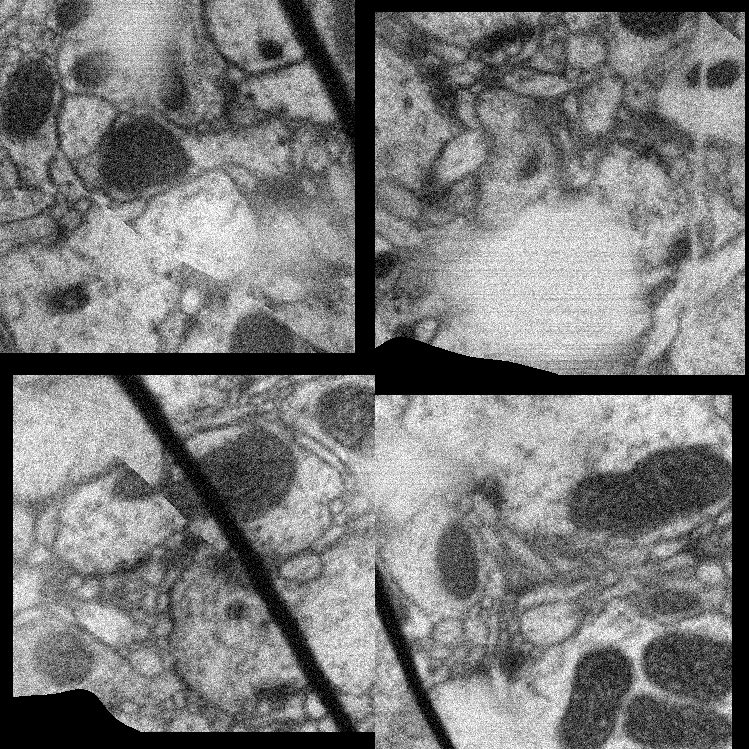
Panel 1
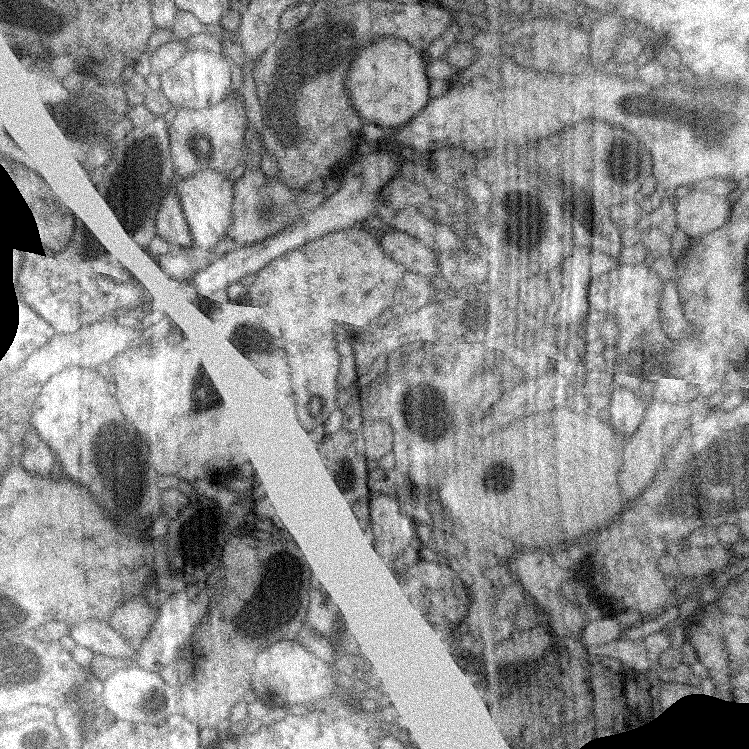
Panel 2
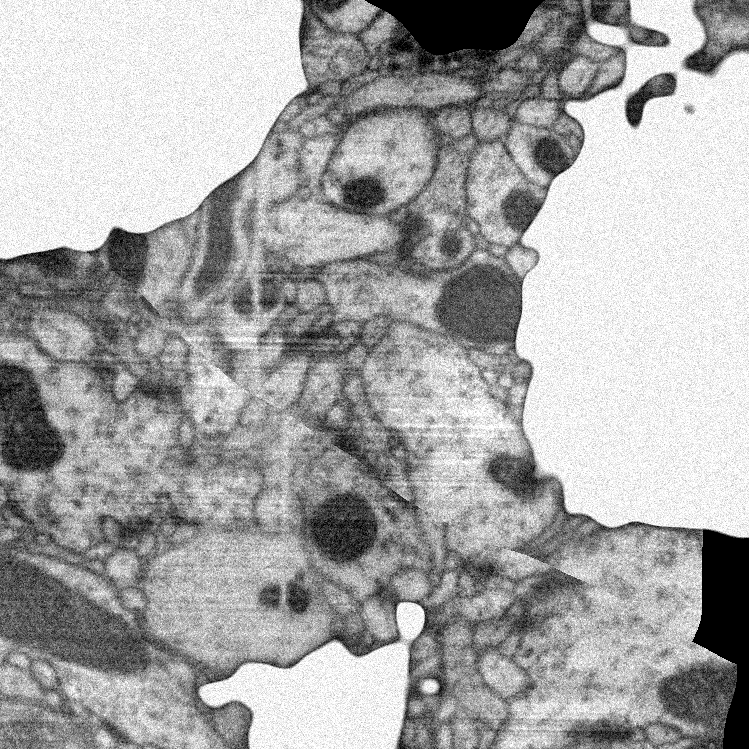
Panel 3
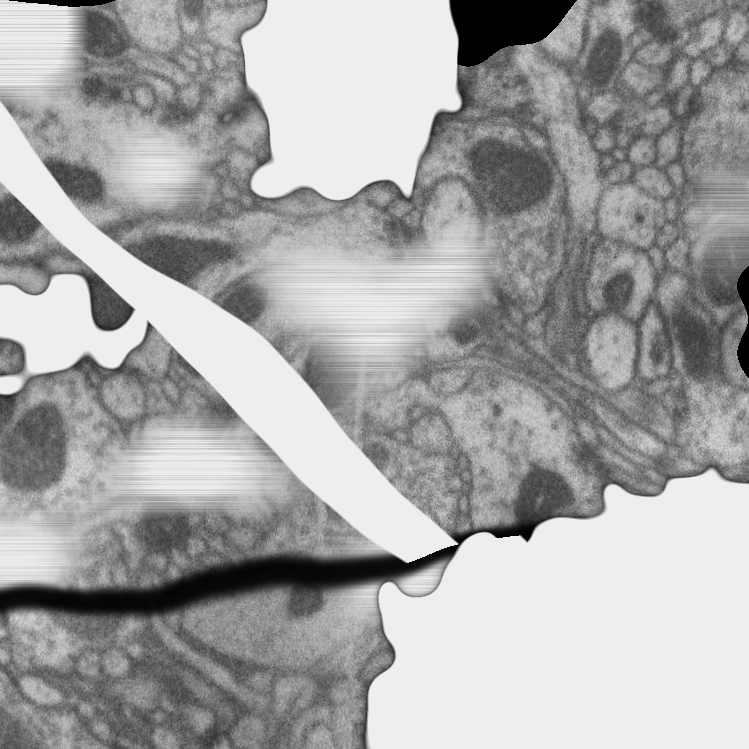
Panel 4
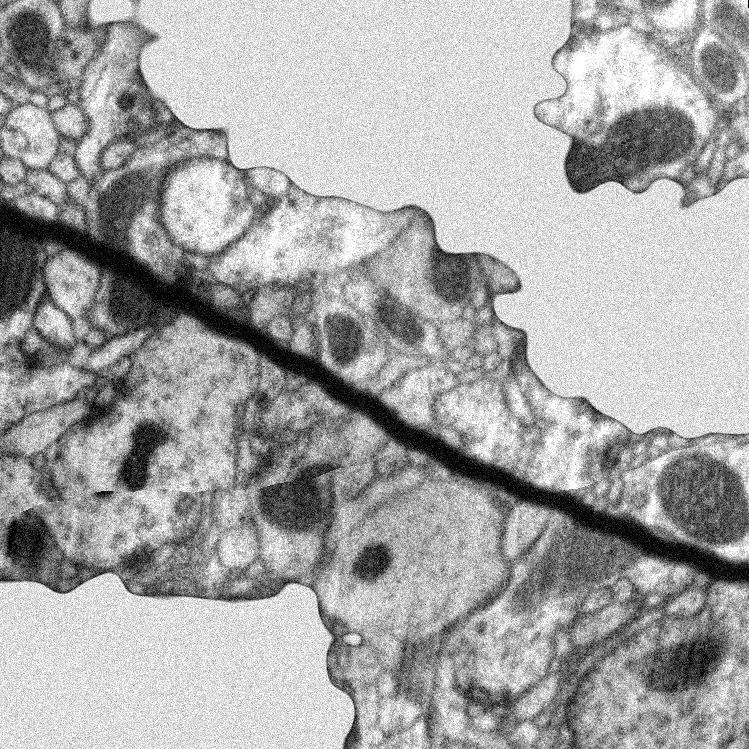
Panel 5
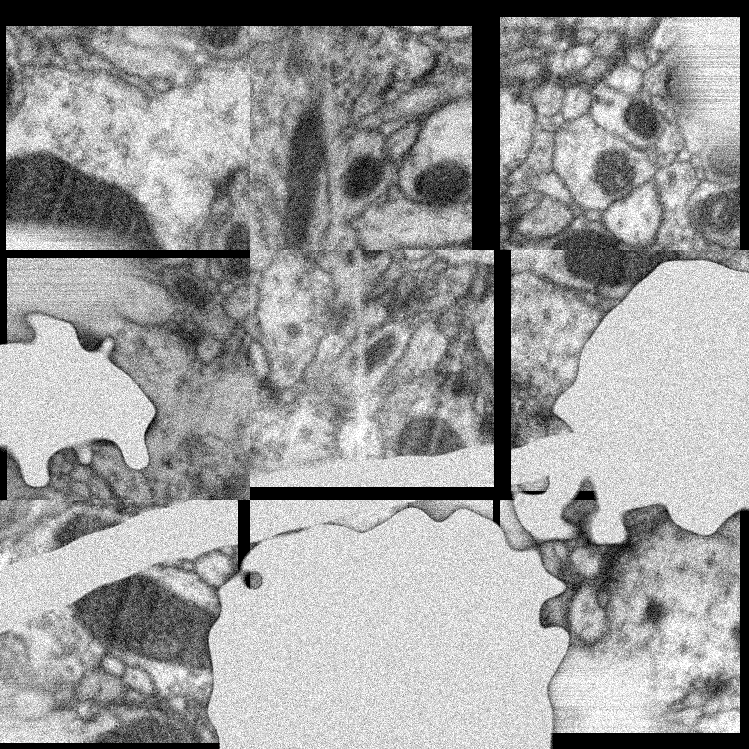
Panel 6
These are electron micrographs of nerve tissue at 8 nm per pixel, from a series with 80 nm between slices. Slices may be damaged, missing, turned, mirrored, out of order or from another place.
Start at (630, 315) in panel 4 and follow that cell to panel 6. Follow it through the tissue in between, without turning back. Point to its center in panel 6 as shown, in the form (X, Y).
(600, 170)

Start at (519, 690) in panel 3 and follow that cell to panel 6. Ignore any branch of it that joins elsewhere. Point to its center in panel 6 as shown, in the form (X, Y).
(589, 619)

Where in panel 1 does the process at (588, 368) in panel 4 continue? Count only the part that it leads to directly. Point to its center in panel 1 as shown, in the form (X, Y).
(80, 120)

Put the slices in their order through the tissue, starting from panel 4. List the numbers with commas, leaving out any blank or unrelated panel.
4, 2, 5, 1, 3, 6

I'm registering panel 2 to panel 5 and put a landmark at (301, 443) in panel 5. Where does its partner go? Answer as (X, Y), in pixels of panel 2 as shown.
(399, 355)

